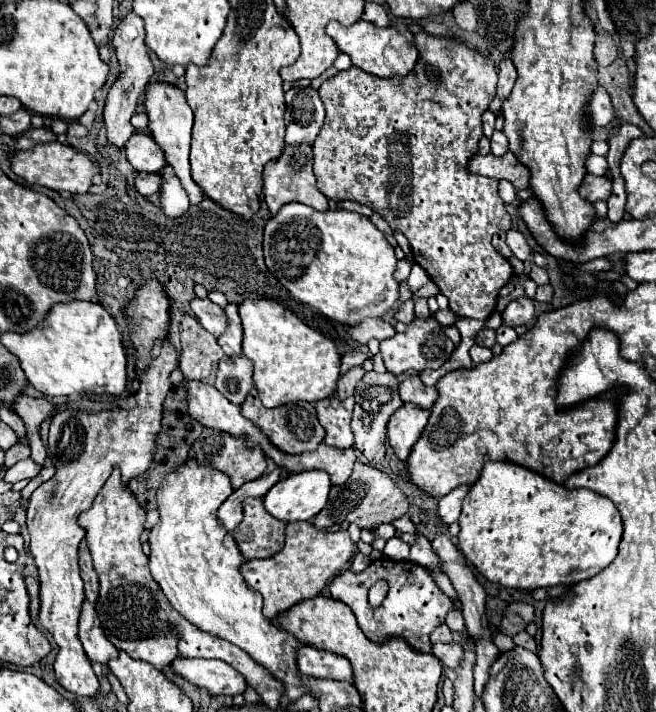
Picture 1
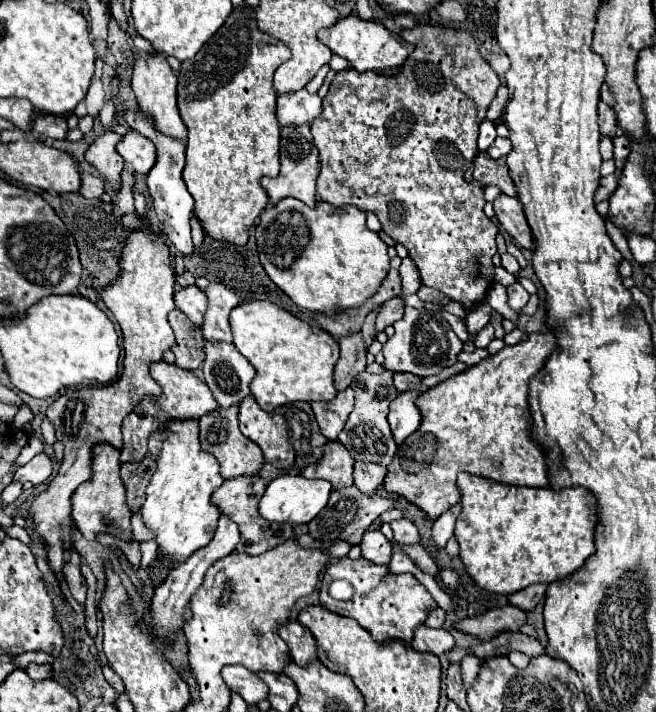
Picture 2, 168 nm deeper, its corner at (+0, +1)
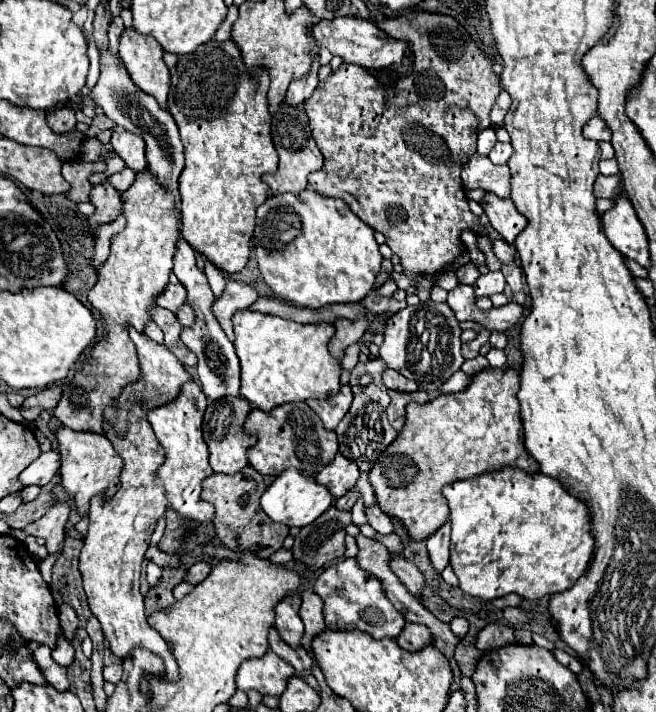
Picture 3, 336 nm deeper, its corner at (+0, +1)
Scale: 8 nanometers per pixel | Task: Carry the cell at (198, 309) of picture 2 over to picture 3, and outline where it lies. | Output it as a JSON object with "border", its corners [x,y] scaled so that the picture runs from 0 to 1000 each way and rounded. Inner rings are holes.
{"border":[[[255,399],[236,419],[236,427],[245,433],[255,433],[261,438],[270,438],[270,433],[282,424],[282,404],[276,399]]]}

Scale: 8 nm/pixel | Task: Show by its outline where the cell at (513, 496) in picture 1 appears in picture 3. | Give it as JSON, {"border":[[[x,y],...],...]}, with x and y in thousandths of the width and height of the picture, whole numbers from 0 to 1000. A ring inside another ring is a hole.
{"border":[[[770,654],[715,674],[681,680],[672,694],[688,716],[691,753],[684,792],[700,812],[700,826],[709,834],[733,843],[755,843],[770,834],[816,843],[864,829],[898,798],[907,770],[898,713],[892,705],[867,694],[852,674],[843,674],[825,663],[803,666],[782,654]]]}

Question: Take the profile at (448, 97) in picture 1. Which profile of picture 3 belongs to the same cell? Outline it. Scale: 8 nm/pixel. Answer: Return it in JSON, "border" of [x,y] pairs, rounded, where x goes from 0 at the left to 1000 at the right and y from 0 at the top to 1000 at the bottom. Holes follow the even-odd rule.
{"border":[[[639,14],[581,28],[575,37],[599,53],[630,53],[617,56],[630,70],[630,101],[596,121],[578,118],[550,93],[523,90],[520,104],[508,98],[495,115],[483,118],[480,129],[465,140],[465,157],[495,228],[489,239],[471,244],[471,258],[492,275],[526,281],[553,312],[581,326],[590,337],[587,343],[611,362],[620,388],[663,388],[703,357],[703,326],[709,320],[718,323],[727,309],[715,295],[700,244],[703,230],[726,213],[730,183],[748,177],[745,157],[764,129],[764,118],[752,101],[752,87],[733,76],[712,42],[688,22]],[[688,62],[706,62],[697,84],[672,79],[688,76]]]}

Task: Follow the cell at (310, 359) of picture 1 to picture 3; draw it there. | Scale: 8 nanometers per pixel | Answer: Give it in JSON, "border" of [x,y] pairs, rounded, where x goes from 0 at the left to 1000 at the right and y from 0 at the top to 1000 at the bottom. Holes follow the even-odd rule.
{"border":[[[367,435],[355,444],[355,458],[358,492],[367,506],[367,556],[389,573],[407,579],[434,565],[502,559],[520,545],[517,506],[498,492],[498,480],[511,469],[508,455],[453,455],[425,444]]]}

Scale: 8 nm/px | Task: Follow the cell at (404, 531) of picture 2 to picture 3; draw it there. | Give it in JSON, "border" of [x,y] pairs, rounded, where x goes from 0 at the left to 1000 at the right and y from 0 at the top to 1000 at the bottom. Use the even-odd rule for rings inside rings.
{"border":[[[569,708],[563,713],[556,711],[556,725],[559,725],[563,739],[569,744],[575,744],[578,750],[596,750],[599,747],[599,730],[593,730],[593,725],[587,725],[575,708]]]}

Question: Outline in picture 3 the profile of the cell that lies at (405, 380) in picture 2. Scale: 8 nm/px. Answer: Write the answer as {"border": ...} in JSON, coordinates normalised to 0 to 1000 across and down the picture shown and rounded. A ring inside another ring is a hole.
{"border":[[[593,517],[584,522],[584,539],[593,548],[608,548],[608,551],[633,551],[636,548],[636,539],[630,534],[623,534],[614,525],[593,520]]]}

